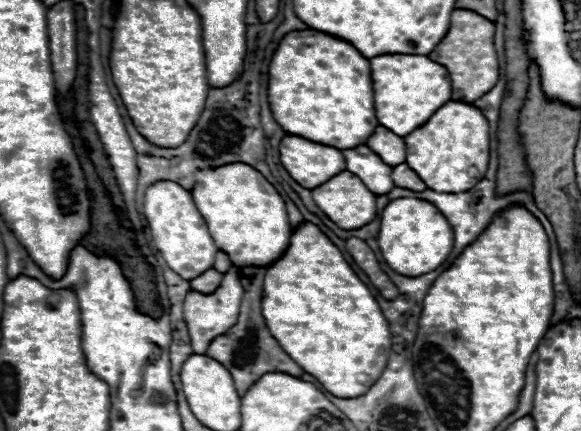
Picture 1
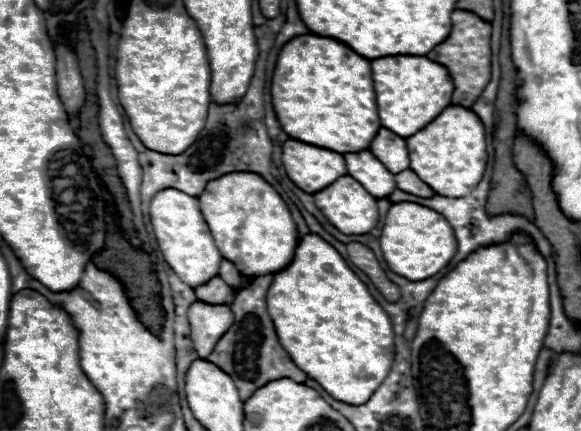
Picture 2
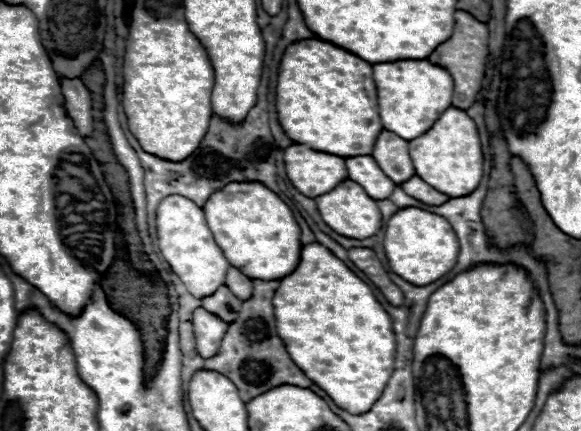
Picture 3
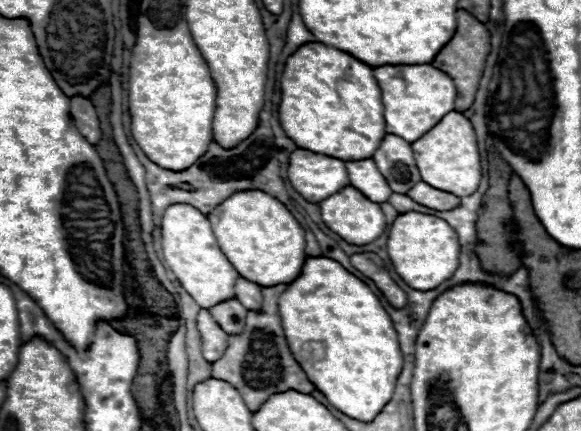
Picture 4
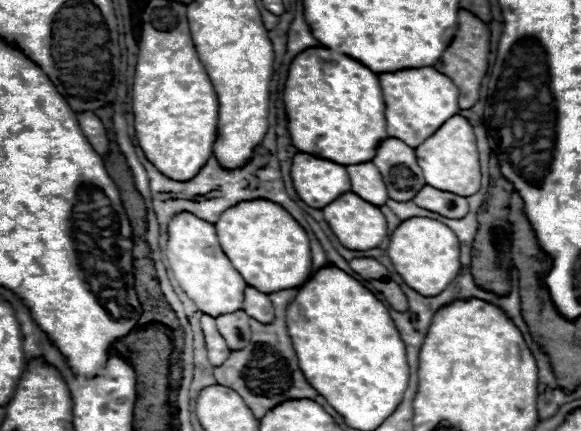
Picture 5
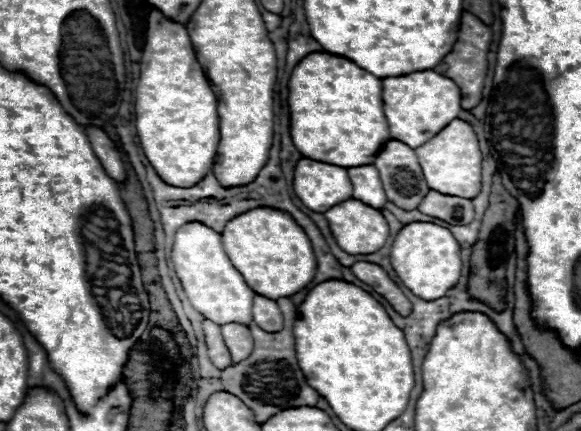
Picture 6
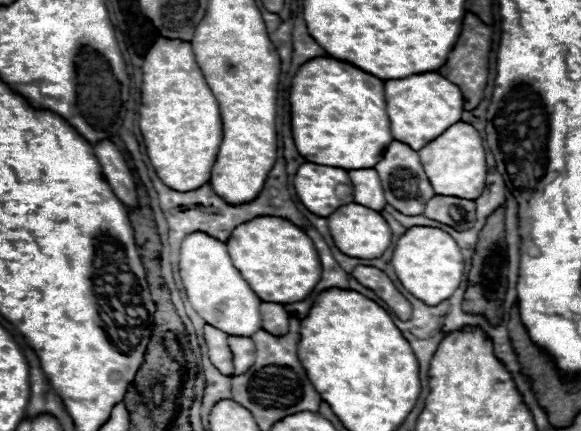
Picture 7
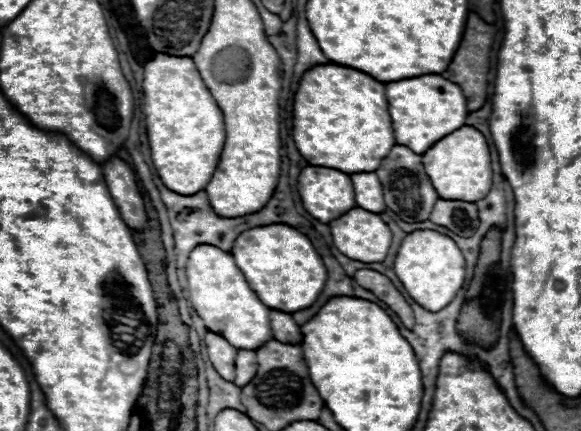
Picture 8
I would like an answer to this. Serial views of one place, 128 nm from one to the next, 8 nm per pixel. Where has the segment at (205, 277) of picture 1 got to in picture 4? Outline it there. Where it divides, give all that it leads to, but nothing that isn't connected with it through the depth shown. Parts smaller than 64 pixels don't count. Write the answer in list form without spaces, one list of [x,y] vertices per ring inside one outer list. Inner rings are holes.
[[[230,298],[230,300],[224,300],[212,308],[208,308],[208,312],[212,314],[212,318],[224,328],[224,332],[232,334],[232,332],[242,332],[244,328],[244,320],[246,320],[246,314],[248,310],[236,300],[236,298]]]

